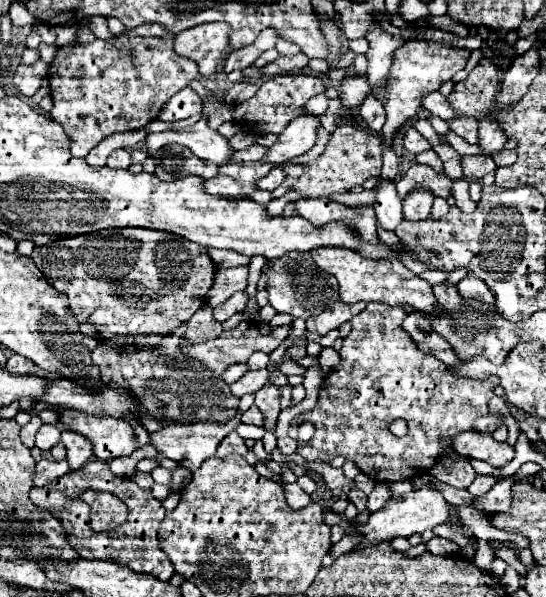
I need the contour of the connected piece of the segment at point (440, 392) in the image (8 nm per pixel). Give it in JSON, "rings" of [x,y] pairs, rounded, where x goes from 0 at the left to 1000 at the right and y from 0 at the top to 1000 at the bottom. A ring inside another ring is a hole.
{"rings":[[[679,506],[676,516],[668,516],[643,536],[643,559],[628,570],[628,583],[621,590],[625,613],[599,630],[599,650],[584,660],[577,683],[540,704],[529,720],[529,730],[544,730],[551,707],[559,704],[577,714],[573,734],[562,740],[548,740],[544,747],[544,760],[555,764],[562,774],[606,774],[614,764],[628,764],[687,807],[753,804],[760,797],[782,794],[797,781],[797,774],[804,774],[811,754],[826,750],[826,737],[837,727],[863,720],[877,693],[896,690],[892,673],[899,670],[907,647],[914,647],[914,633],[899,630],[896,637],[866,637],[826,626],[808,603],[775,593],[760,580],[749,559],[734,549],[742,529],[742,519],[731,513]],[[727,700],[738,700],[749,714],[738,734],[720,730],[712,720],[716,707]]]}

